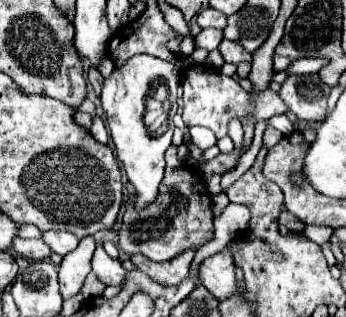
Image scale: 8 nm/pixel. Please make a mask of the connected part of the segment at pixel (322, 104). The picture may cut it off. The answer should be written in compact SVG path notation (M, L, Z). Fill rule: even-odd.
M292 74L280 90L280 96L290 110L300 120L308 122L322 122L326 118L328 94L330 86L326 86L318 74Z

